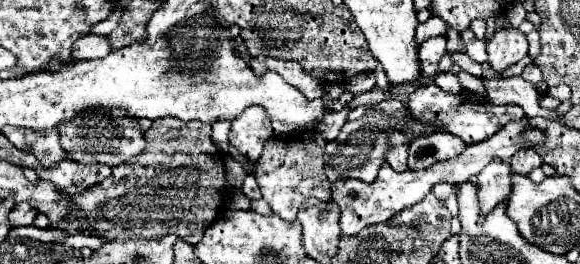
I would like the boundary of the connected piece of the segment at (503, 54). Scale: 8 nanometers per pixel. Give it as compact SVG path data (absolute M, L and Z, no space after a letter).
M515 28L497 30L487 42L487 54L491 68L495 72L503 72L505 68L527 56L527 38Z

